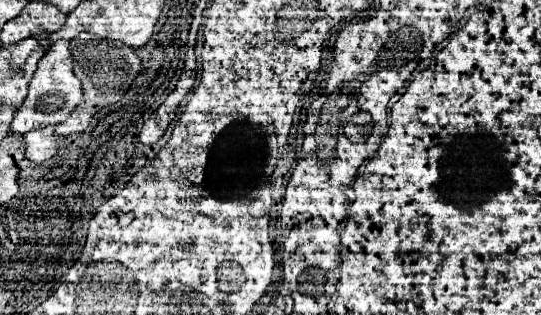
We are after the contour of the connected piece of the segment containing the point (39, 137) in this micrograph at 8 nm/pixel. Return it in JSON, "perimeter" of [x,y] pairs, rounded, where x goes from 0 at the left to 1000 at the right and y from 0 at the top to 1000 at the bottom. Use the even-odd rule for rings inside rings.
{"perimeter":[[[98,400],[68,406],[46,425],[46,457],[50,457],[50,502],[65,521],[76,521],[102,495],[109,470],[109,438],[98,425]]]}

